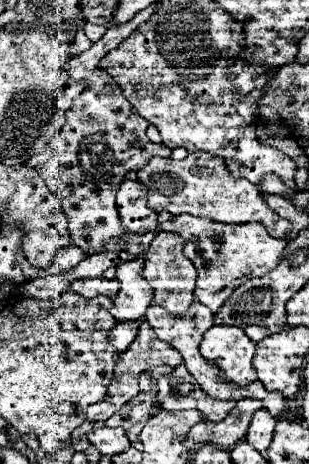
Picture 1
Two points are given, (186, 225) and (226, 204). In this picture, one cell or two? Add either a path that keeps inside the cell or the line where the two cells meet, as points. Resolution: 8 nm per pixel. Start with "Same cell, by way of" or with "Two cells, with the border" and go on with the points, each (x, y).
Two cells, with the border (173, 216), (188, 214), (205, 217), (212, 221), (217, 221), (217, 224), (260, 224), (266, 228), (266, 231), (272, 237), (286, 240)

